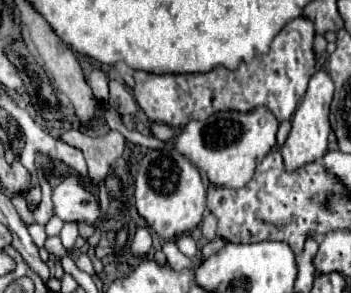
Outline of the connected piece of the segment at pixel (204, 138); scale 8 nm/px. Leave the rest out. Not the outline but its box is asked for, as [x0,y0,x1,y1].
[175,106,279,188]

